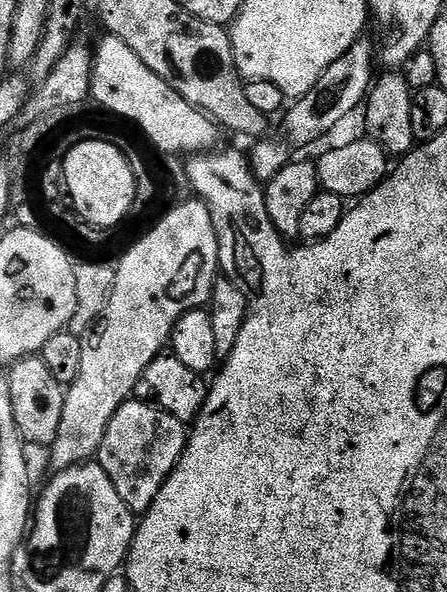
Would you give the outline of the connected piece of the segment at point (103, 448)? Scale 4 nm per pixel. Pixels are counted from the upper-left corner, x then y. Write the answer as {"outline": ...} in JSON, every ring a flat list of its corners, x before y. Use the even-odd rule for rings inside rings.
{"outline":[[130,398,115,410,95,460,111,478,119,498,134,514,144,514,177,468,187,443,187,426,146,400]]}

